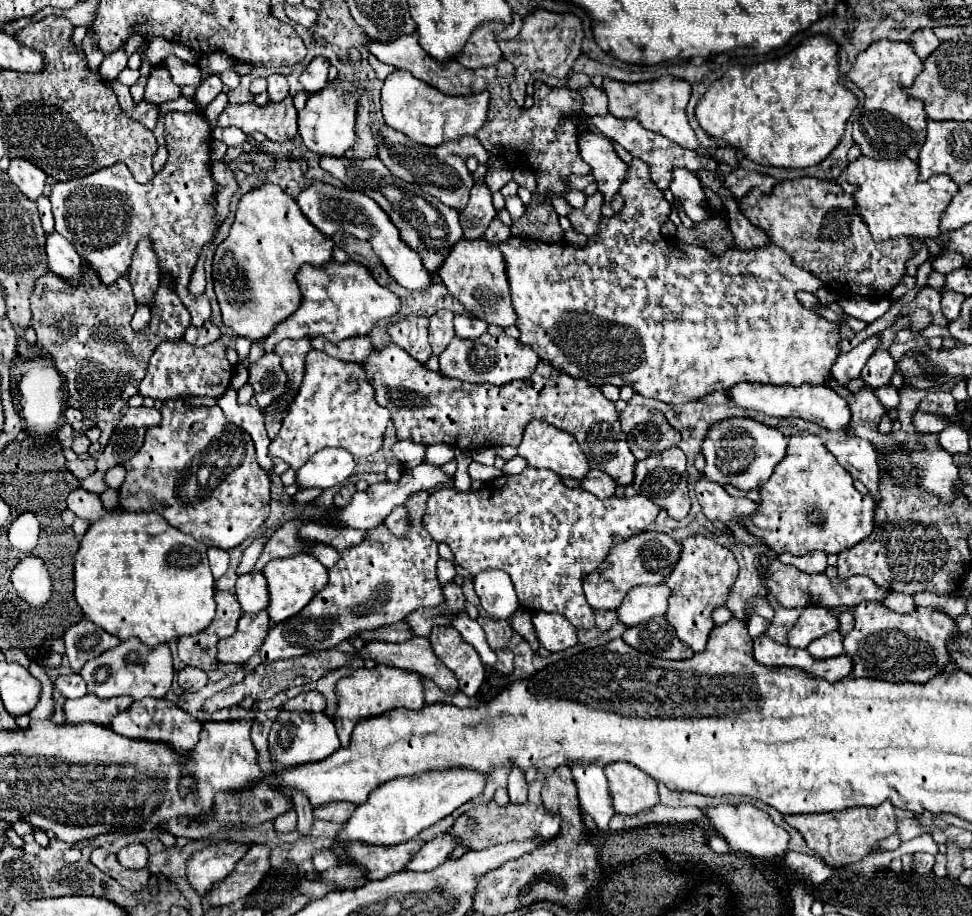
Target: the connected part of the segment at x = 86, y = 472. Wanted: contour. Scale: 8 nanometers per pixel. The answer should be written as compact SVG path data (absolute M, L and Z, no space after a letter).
M77 459L77 461L71 461L69 469L71 469L71 473L77 479L85 479L85 477L95 473L95 459Z

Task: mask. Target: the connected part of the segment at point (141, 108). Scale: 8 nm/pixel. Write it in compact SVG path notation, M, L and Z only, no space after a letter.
M113 81L111 87L113 87L113 91L117 95L117 101L119 101L119 105L121 105L121 109L123 109L123 113L127 117L133 117L135 121L139 121L141 125L145 125L147 129L155 129L157 117L159 117L159 107L157 105L151 105L151 103L145 103L145 101L133 103L129 87L119 85L117 81Z

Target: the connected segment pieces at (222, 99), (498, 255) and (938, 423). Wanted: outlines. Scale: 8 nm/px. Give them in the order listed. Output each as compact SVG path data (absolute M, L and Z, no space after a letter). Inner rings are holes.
M219 93L215 99L213 99L213 103L205 109L205 115L209 117L207 121L211 121L211 127L215 127L215 119L217 119L217 115L225 109L225 105L229 103L229 99L227 99L227 93Z
M461 239L451 249L445 263L441 265L441 271L437 271L437 275L445 283L445 287L451 291L451 295L457 297L473 317L499 327L509 327L517 323L517 313L511 303L511 289L509 289L505 261L499 245L487 239L477 239L477 241Z
M918 410L913 416L913 425L920 432L941 432L951 423L939 415Z

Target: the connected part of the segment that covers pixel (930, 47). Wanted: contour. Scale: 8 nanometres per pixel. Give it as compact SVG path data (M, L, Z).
M919 29L917 33L913 33L911 37L911 45L915 47L915 53L925 59L927 55L931 55L937 47L939 47L939 39L935 37L935 33L931 29Z

